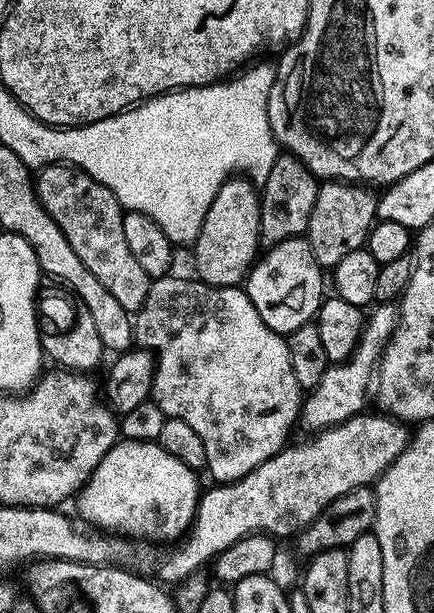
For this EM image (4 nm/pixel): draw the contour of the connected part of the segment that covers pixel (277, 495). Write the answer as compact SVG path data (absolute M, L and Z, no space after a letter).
M363 411L338 425L315 432L310 437L311 441L302 441L299 445L287 444L286 448L272 455L272 459L260 463L260 467L256 467L240 480L215 484L215 489L210 489L207 493L205 490L199 496L198 514L194 517L189 533L177 543L171 544L167 548L170 550L159 559L157 580L170 587L177 586L189 579L193 573L209 566L215 557L228 551L232 543L253 533L268 533L275 539L290 536L293 538L307 529L322 514L324 507L340 499L340 495L348 495L348 491L353 489L373 486L386 468L406 450L412 436L411 430L406 430L409 428L403 422L374 413Z

